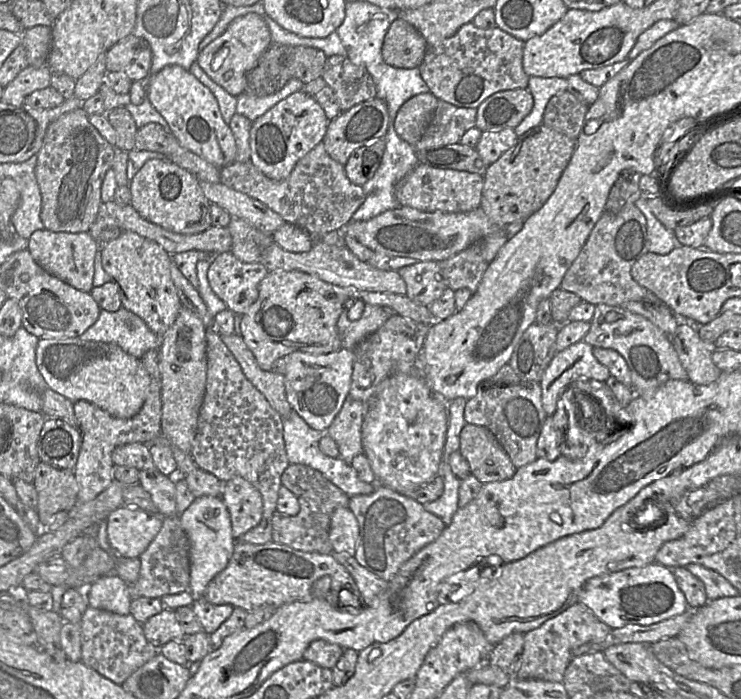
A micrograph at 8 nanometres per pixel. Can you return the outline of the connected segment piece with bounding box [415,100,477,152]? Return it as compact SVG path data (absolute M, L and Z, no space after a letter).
M438 100L438 106L415 150L443 147L460 142L464 133L475 127L476 108L461 108Z

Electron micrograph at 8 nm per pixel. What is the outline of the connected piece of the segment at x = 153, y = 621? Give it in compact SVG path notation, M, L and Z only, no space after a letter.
M163 609L150 617L142 628L147 641L156 647L162 647L170 641L183 641L186 636L176 618L175 610L171 609Z

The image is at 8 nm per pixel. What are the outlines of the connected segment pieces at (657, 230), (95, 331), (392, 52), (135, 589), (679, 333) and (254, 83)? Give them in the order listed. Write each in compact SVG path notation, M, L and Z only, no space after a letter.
M643 195L634 205L644 214L646 218L647 235L649 240L649 252L666 255L678 244L673 231L668 230L652 213L646 203L647 197Z
M121 307L116 312L101 309L98 320L79 339L113 343L140 359L147 351L160 349L162 337L151 331L141 318Z
M402 17L389 27L382 45L382 58L396 68L417 68L422 63L427 40Z
M179 517L164 518L157 536L147 549L139 556L141 562L139 578L128 584L130 598L162 598L166 595L188 591L190 583L190 543L183 530Z
M679 324L670 341L687 372L689 382L708 385L715 382L722 371L713 363L714 344L701 339L697 327Z
M272 43L262 54L257 65L247 74L244 93L265 97L278 92L292 79L298 79L304 84L312 82L322 76L327 58L318 48Z

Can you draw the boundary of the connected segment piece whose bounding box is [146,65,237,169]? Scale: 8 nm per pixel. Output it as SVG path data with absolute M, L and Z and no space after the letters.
M167 65L146 80L146 96L161 114L179 144L208 163L223 168L236 160L236 142L229 124L225 123L217 99L193 74L179 65Z

